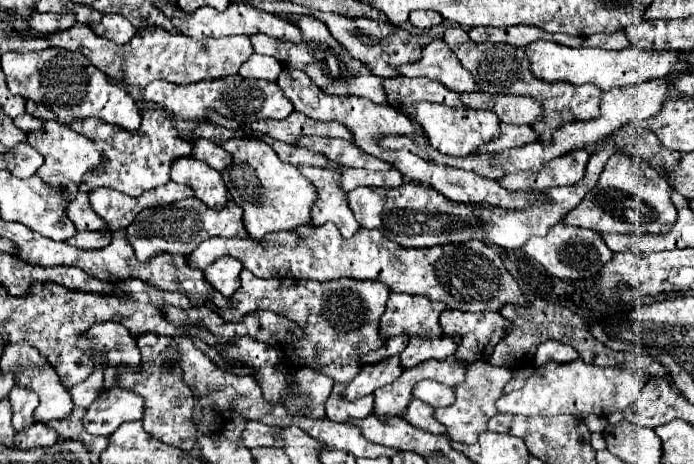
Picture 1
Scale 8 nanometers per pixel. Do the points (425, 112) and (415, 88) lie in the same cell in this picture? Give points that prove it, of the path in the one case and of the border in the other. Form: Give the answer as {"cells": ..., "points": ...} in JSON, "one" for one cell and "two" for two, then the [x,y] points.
{"cells":"two","points":[[413,120],[415,105],[417,105],[417,103],[420,102],[440,103],[443,105],[448,105],[449,107],[463,106]]}

